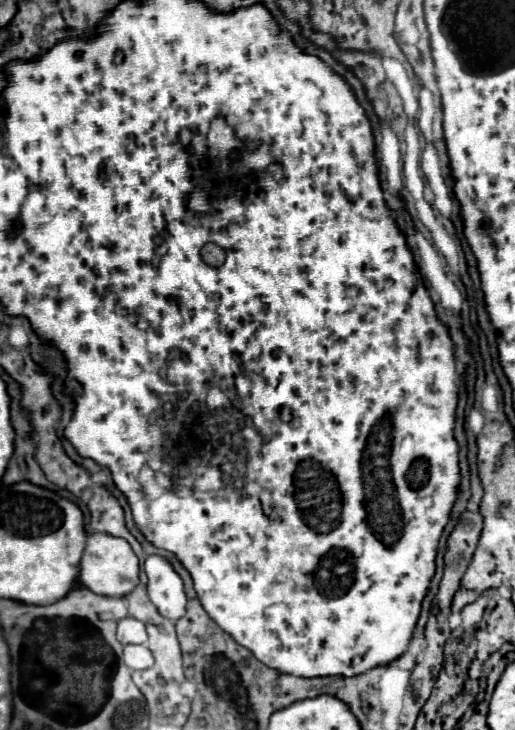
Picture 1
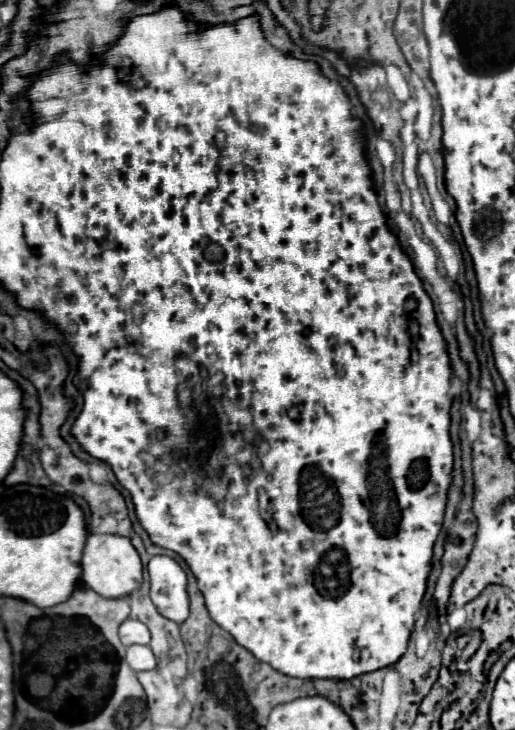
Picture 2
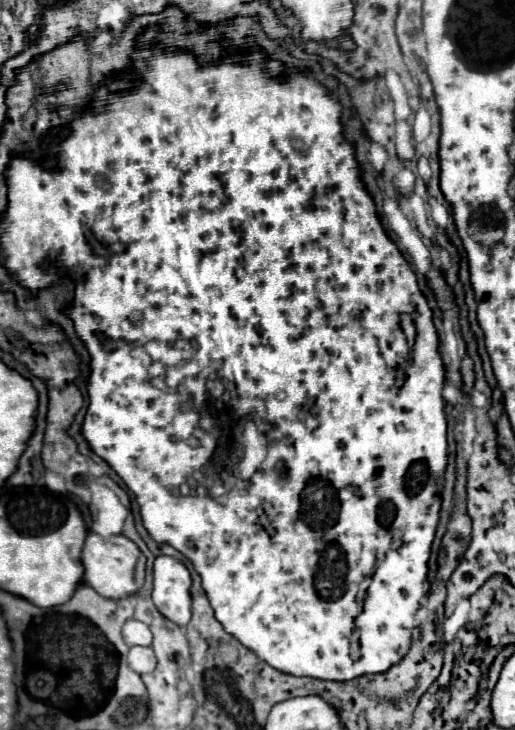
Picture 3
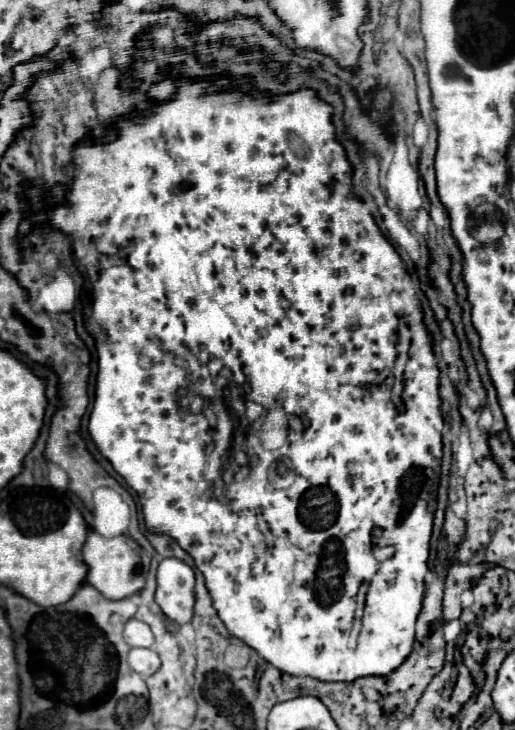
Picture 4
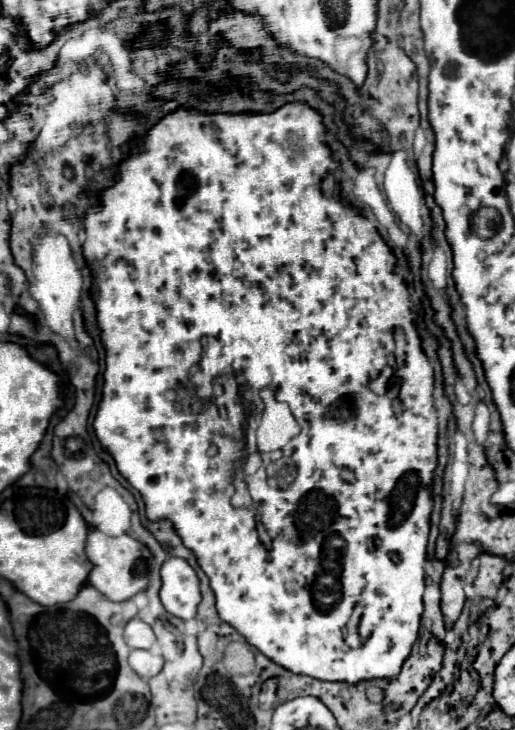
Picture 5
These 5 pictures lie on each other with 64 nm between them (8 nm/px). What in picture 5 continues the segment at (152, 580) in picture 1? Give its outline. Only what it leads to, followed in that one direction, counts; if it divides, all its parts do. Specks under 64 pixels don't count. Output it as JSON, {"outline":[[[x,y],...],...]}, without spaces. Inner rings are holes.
{"outline":[[[168,558],[160,574],[162,574],[160,600],[164,608],[182,620],[192,620],[202,600],[200,580],[194,568],[184,558]]]}

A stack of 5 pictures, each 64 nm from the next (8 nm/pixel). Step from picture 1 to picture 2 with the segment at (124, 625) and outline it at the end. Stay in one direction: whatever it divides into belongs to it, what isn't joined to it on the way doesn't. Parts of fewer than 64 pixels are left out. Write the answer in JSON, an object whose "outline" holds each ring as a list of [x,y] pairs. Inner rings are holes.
{"outline":[[[124,620],[120,626],[120,640],[124,646],[132,644],[148,644],[150,642],[150,630],[140,620]]]}

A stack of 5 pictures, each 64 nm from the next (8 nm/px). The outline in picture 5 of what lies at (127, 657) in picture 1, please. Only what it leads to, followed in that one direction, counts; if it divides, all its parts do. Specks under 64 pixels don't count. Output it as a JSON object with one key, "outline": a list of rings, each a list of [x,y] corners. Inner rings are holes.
{"outline":[[[132,650],[128,662],[130,662],[132,670],[142,678],[156,676],[164,666],[164,658],[150,652],[150,650]]]}

